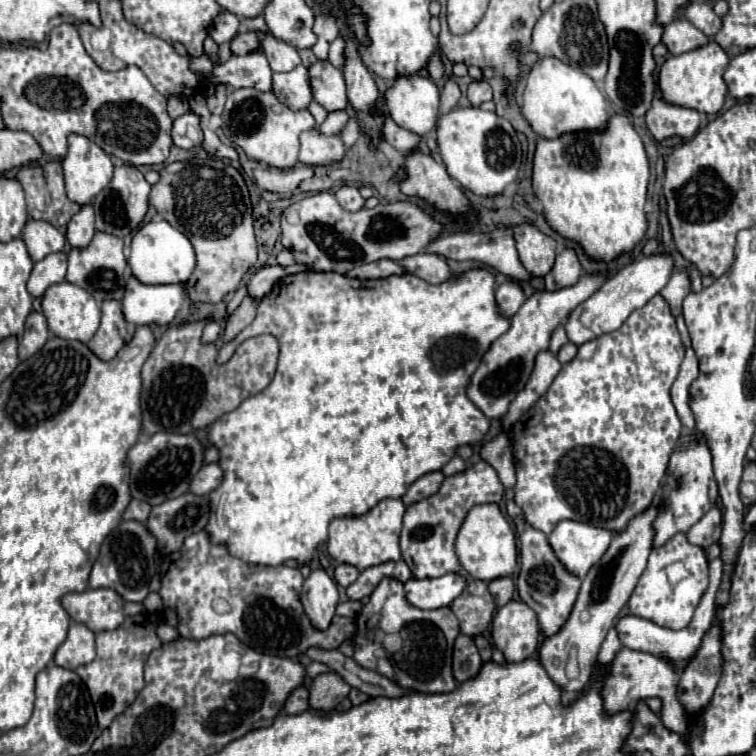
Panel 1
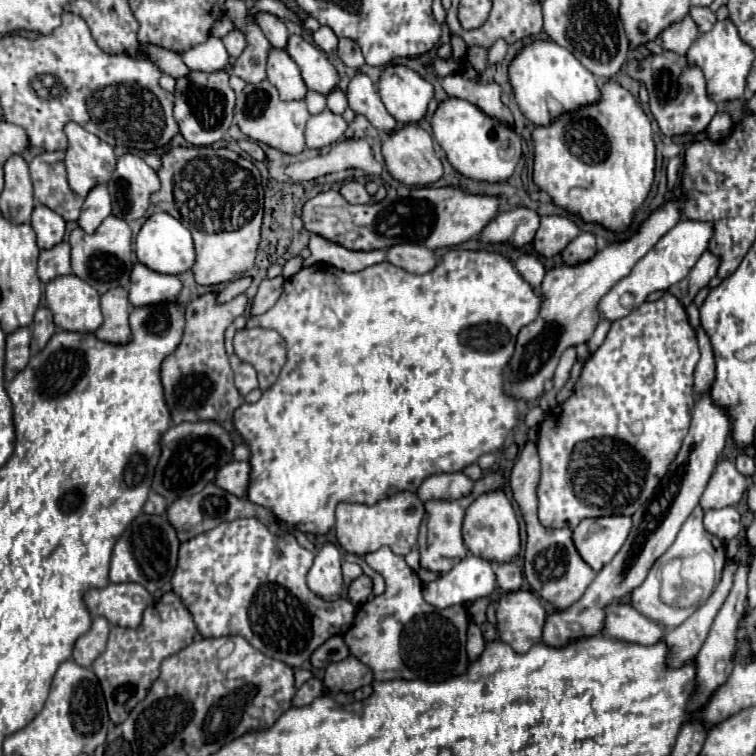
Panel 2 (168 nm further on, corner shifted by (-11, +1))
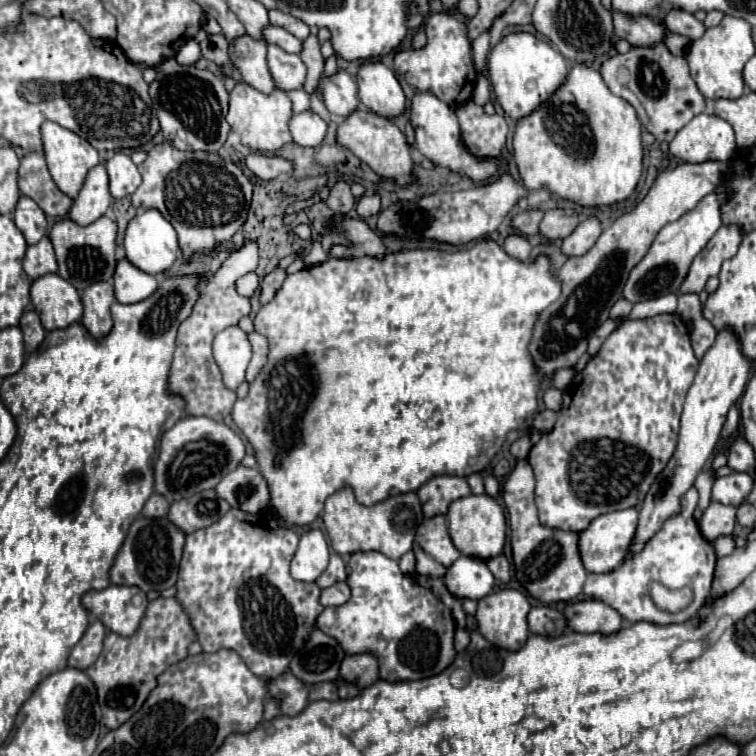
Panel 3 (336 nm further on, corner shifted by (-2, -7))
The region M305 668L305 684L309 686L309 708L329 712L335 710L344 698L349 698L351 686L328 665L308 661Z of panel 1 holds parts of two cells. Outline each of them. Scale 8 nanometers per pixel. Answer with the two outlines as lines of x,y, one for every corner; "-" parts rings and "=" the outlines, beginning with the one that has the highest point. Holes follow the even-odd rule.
308,661
305,668
307,676
307,681
305,681
306,685
308,685
309,682
313,680
313,677
321,675
321,673
333,672
332,668
329,668
329,666
326,664
321,664
319,661
=
336,672
313,677
309,686
309,708
315,711
333,711
344,698
349,698
351,686

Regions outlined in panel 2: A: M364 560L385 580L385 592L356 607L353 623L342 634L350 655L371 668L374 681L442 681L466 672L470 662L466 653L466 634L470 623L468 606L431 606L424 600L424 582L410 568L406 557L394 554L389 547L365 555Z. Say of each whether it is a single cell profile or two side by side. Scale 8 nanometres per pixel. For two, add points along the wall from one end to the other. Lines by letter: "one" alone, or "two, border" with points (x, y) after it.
A: one

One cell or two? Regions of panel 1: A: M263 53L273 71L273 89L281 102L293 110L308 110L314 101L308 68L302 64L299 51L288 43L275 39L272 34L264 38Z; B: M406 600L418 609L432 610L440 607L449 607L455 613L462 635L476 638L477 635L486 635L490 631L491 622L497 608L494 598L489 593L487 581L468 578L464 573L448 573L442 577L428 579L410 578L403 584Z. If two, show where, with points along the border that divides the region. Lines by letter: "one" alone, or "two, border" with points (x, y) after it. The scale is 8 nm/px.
A: two, border (301, 64), (297, 64), (290, 70), (273, 73)
B: two, border (468, 578), (462, 591), (449, 606)

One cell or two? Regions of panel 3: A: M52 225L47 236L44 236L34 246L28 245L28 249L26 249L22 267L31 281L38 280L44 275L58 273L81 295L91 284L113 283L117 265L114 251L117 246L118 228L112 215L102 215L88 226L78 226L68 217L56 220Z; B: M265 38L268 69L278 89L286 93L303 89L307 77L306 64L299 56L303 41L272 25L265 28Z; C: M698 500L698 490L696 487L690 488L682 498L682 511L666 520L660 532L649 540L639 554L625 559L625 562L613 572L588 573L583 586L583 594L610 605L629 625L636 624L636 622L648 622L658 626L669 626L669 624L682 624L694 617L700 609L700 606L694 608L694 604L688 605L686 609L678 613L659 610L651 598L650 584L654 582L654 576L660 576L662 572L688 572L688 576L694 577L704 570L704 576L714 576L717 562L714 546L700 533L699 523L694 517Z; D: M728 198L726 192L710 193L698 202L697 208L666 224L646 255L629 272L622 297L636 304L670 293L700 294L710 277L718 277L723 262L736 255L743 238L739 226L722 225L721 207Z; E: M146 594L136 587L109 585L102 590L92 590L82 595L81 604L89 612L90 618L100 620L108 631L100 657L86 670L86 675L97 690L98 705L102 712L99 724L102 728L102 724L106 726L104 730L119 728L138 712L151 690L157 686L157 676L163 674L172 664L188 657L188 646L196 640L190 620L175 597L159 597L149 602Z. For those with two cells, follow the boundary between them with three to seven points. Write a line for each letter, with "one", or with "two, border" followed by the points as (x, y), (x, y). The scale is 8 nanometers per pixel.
A: two, border (48, 234), (57, 264), (57, 272)
B: two, border (267, 45), (274, 43), (286, 51), (298, 53)
C: one
D: two, border (723, 225), (709, 238), (691, 261), (687, 274), (679, 285), (678, 293)
E: two, border (149, 602), (138, 626), (129, 636), (120, 635), (113, 631), (108, 632)

